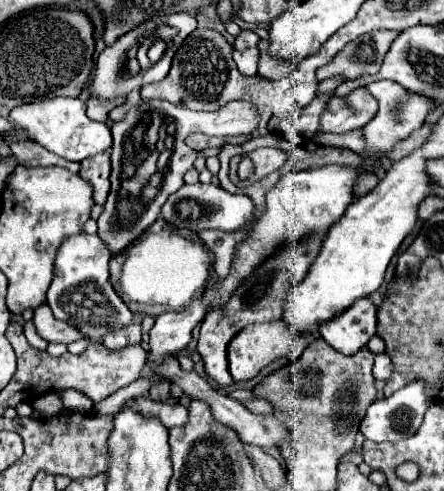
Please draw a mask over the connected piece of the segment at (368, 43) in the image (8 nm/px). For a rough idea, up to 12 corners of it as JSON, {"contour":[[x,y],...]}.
{"contour":[[376,31],[350,41],[318,81],[376,75],[396,33]]}

